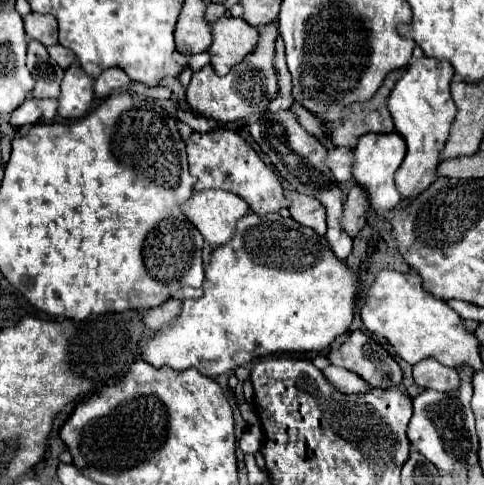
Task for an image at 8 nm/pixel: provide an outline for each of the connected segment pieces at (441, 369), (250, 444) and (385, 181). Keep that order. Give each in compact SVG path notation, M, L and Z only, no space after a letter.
M425 358L413 366L413 378L423 388L449 392L459 388L459 374L455 368L439 364L435 358Z
M251 426L243 432L241 440L239 440L239 446L245 454L255 454L259 448L261 448L261 442L263 442L263 430L261 426Z
M369 132L355 146L353 178L355 178L355 184L359 188L363 188L363 192L367 194L369 208L375 210L377 214L391 212L403 200L403 196L399 194L399 190L395 186L395 178L393 178L395 172L399 170L403 158L405 158L405 142L403 142L403 138L397 132L385 134L385 136Z

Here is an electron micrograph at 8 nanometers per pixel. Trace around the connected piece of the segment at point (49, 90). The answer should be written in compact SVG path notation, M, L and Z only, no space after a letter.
M37 40L29 42L27 48L27 68L33 78L37 78L33 92L29 94L31 98L57 98L59 96L59 86L63 80L65 70L51 60L47 54L47 48L39 44Z

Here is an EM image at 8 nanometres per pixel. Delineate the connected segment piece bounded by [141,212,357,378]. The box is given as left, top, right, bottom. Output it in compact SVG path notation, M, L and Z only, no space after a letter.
M249 212L237 222L235 236L211 250L211 258L205 264L203 290L199 300L183 300L177 320L147 340L141 352L147 364L153 368L169 366L179 372L197 368L203 376L215 378L267 354L323 352L351 326L357 276L335 258L327 240L311 228L281 214L259 216Z

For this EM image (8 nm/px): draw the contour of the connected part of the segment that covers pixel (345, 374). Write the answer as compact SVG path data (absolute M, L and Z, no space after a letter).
M329 364L329 366L323 370L323 376L327 378L329 384L333 384L333 388L337 388L337 390L343 392L343 394L357 394L357 392L369 390L369 384L367 384L363 378L359 378L359 376L355 376L353 372L343 370L343 368L339 368L339 366L331 366L331 364Z

